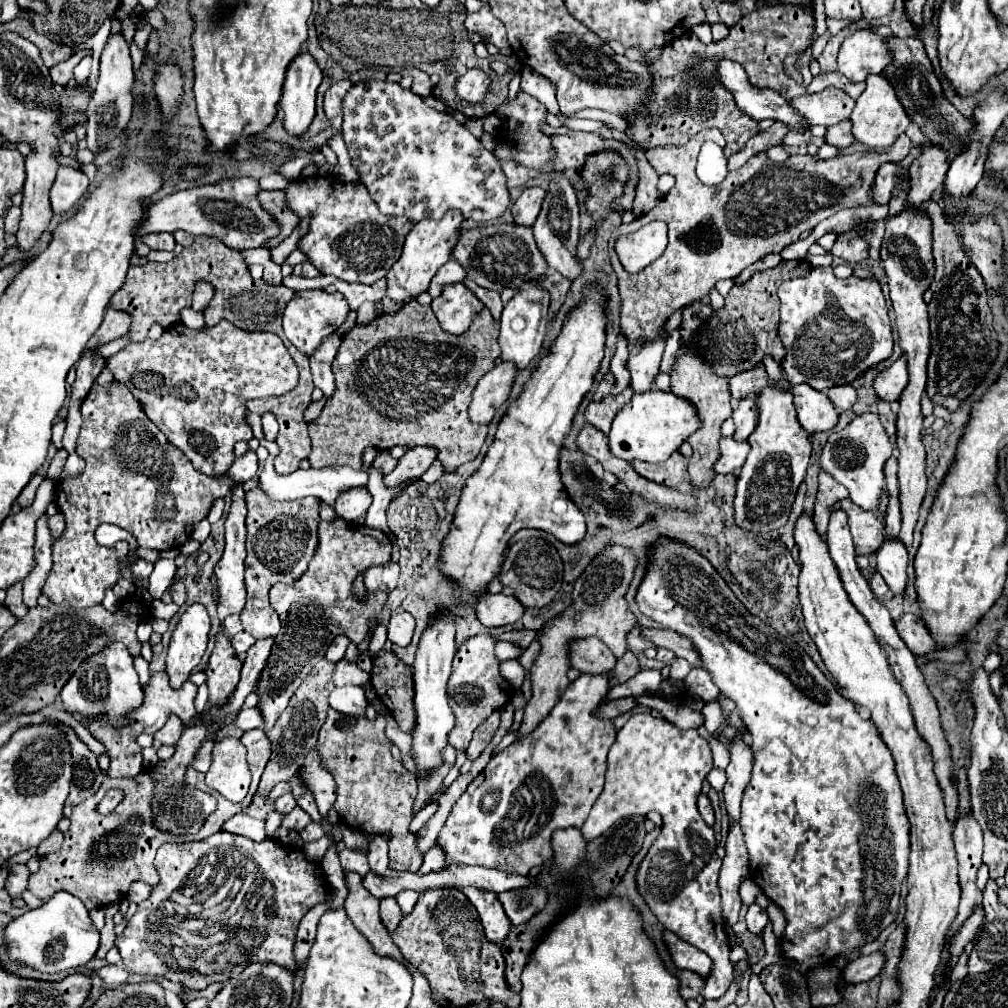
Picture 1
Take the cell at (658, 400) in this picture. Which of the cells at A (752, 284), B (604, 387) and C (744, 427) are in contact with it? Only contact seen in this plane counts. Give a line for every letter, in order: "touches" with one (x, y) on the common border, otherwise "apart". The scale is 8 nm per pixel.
A: apart
B: apart
C: apart

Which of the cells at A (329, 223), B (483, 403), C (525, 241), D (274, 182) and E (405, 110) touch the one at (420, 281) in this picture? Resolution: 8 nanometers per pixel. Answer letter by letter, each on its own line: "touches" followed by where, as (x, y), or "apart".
A: touches (401, 251)
B: apart
C: touches (456, 244)
D: apart
E: touches (442, 215)

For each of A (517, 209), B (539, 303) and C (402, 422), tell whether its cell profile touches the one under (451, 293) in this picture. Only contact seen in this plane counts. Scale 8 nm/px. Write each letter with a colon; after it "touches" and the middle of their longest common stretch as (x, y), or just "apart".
A: apart
B: apart
C: touches (440, 323)

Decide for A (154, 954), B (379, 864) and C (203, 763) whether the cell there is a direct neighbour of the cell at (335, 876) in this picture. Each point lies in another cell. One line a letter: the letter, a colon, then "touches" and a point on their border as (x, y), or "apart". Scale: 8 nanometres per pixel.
A: touches (322, 872)
B: apart
C: apart

